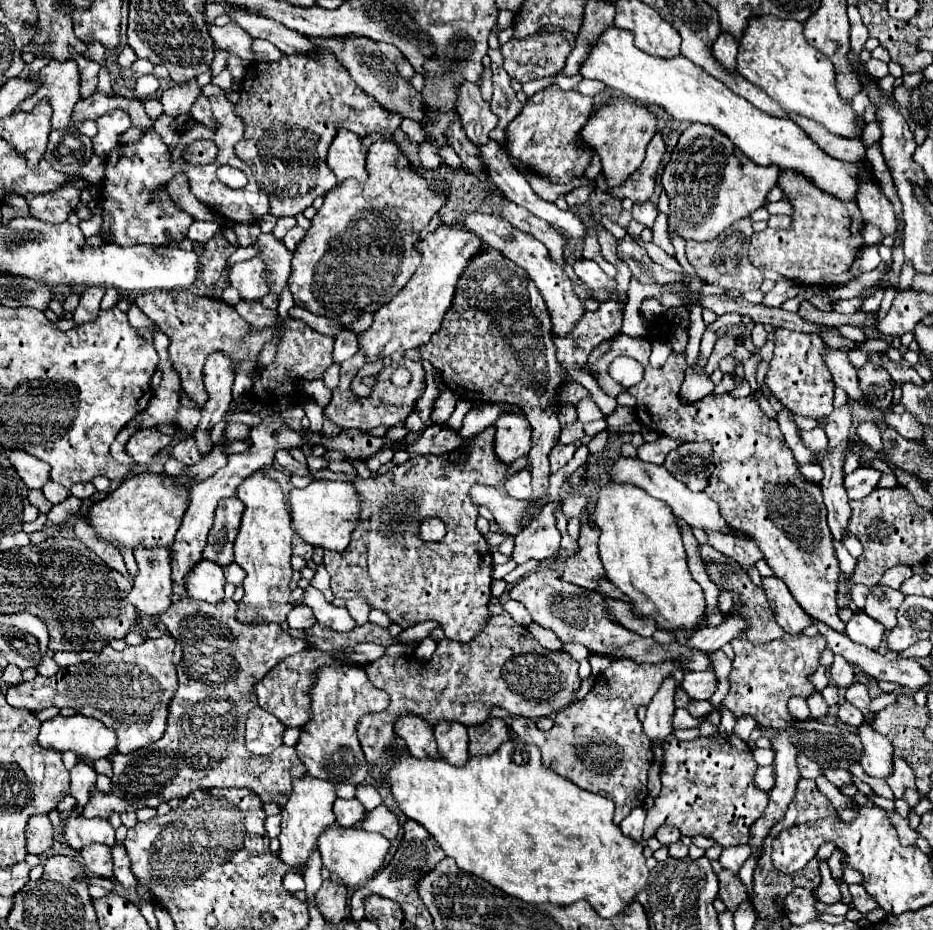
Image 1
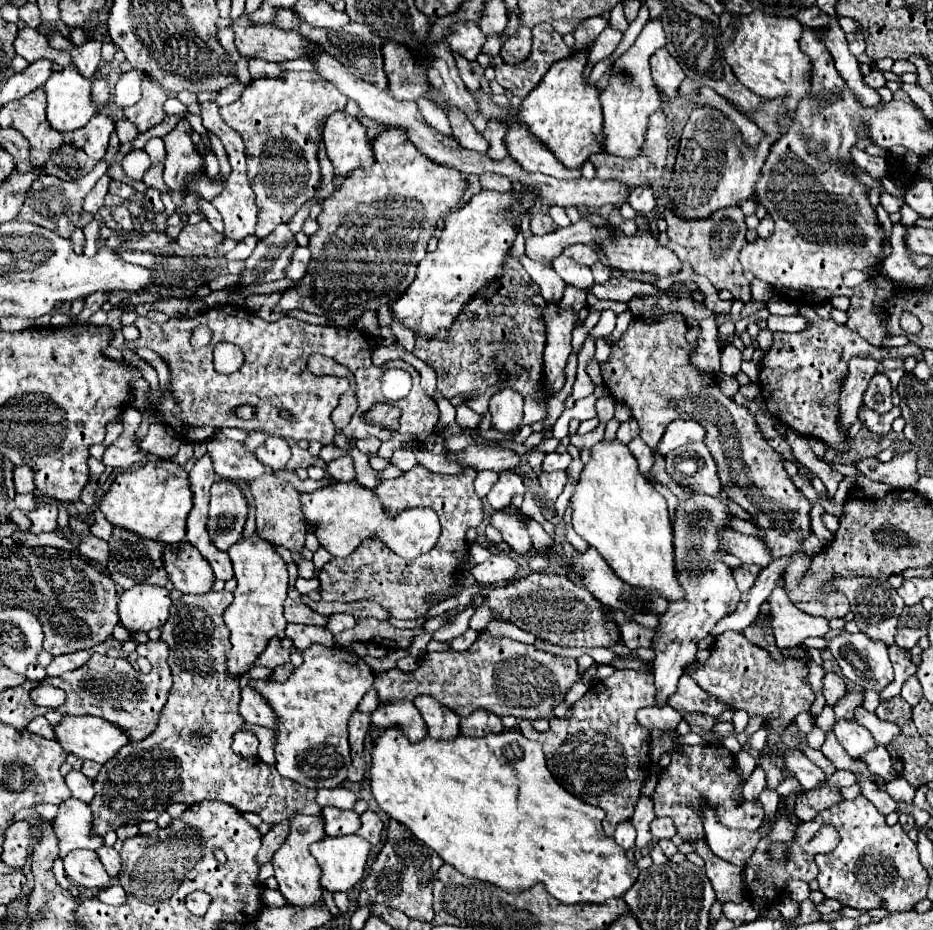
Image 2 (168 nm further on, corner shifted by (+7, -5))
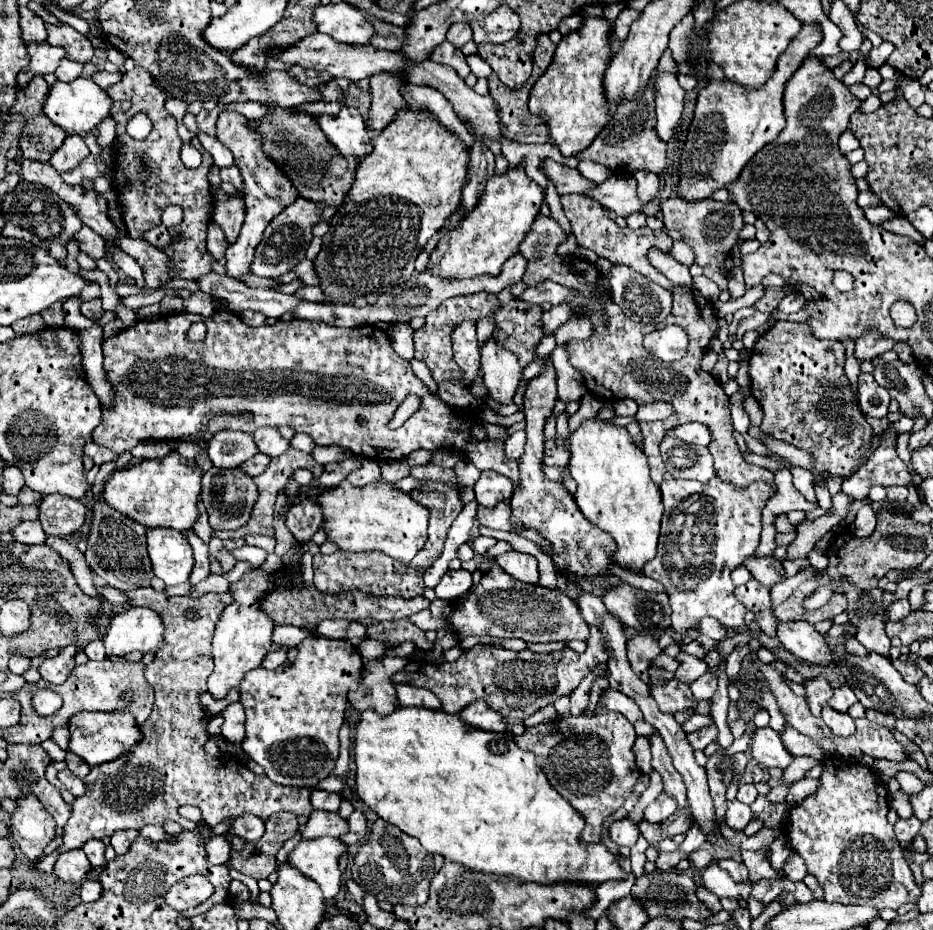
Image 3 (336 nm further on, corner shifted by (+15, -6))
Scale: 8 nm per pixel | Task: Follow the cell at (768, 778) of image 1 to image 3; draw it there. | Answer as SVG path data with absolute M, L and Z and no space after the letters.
M740 784L738 794L736 794L736 798L738 798L742 804L752 804L752 802L756 800L756 796L758 796L758 792L756 792L754 784Z

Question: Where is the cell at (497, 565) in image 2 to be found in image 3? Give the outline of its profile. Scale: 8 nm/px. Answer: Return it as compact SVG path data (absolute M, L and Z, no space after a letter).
M460 568L460 570L448 570L438 586L434 588L436 596L442 600L452 600L460 594L464 594L472 586L472 572Z

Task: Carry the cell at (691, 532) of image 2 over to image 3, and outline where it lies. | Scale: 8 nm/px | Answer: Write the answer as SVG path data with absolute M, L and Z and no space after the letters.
M714 476L706 484L698 480L664 480L660 492L664 516L658 554L644 566L644 574L666 588L672 608L670 630L676 636L686 636L704 616L716 616L728 628L744 626L746 608L732 594L730 572L756 552L762 530L760 512L776 488L764 482L736 488Z

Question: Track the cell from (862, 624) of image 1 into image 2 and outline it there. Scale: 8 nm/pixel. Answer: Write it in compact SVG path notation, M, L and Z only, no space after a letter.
M842 631L842 635L825 641L824 638L810 637L805 639L802 643L807 649L816 648L823 649L828 648L832 651L834 659L838 661L840 669L842 669L842 675L854 683L858 683L862 689L866 691L876 691L880 693L886 685L890 685L894 681L894 671L892 671L892 663L888 659L888 647L880 641L872 641L868 639L868 635L864 633L848 633L848 631Z

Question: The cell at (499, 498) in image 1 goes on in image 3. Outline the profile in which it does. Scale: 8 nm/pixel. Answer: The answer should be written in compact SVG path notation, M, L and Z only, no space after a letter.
M510 550L496 556L496 562L514 578L528 584L538 584L538 564L534 556L518 552L518 550Z

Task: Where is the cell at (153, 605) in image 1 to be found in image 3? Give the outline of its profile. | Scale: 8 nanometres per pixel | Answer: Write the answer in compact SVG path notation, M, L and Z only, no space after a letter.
M130 608L110 620L104 638L106 656L126 656L132 650L156 650L162 640L162 620L152 608Z

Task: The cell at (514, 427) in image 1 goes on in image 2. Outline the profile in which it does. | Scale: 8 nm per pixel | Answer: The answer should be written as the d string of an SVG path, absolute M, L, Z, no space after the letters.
M500 389L490 399L492 427L498 431L514 431L522 423L524 397L512 389Z

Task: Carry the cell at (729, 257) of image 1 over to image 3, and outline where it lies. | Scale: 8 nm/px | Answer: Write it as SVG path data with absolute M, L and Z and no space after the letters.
M670 198L670 200L662 200L660 212L662 212L664 226L678 230L682 234L682 240L694 250L696 264L704 268L704 276L716 282L720 290L728 290L726 260L728 260L732 246L738 242L738 234L744 226L740 208L736 204L716 202L712 198L698 200L696 204L684 202L680 198Z

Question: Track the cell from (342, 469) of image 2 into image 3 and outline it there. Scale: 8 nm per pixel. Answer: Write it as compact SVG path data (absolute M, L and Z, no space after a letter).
M374 460L364 462L364 466L362 466L362 468L358 468L358 470L350 472L350 474L346 476L346 480L348 480L348 482L352 482L354 486L366 486L366 484L370 484L370 482L378 480L378 478L380 478L380 468L378 468L378 464L376 464Z

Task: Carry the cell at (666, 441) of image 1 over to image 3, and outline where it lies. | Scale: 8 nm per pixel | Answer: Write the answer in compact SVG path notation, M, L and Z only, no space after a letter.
M690 422L690 424L680 424L676 428L670 428L666 432L666 436L682 440L686 444L698 444L698 446L706 446L710 442L710 438L712 438L708 428L704 424L700 424L700 422Z

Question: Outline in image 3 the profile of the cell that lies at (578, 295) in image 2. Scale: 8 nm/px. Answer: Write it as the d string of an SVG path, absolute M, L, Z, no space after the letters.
M560 304L560 306L552 306L548 312L544 312L542 316L542 328L544 328L544 334L552 334L558 326L562 326L564 322L570 320L572 316L572 308L568 304Z

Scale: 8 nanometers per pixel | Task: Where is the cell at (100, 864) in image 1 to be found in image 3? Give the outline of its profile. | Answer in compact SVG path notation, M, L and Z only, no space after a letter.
M68 850L62 852L56 860L54 874L68 882L68 884L82 884L92 874L92 864L88 864L88 858L82 850Z

